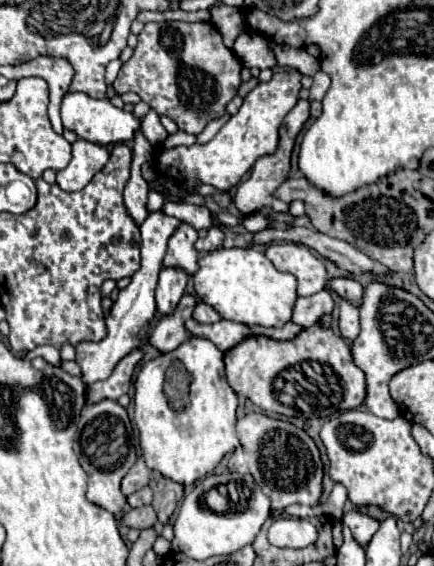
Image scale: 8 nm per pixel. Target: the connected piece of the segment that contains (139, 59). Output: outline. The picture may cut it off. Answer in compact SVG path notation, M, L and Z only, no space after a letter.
M147 23L137 39L139 43L133 51L133 57L125 63L125 67L121 67L113 85L119 95L127 91L137 93L153 111L165 113L179 125L179 129L193 135L199 135L211 119L217 119L225 113L225 105L237 95L237 87L241 83L241 63L233 51L223 45L213 23Z

